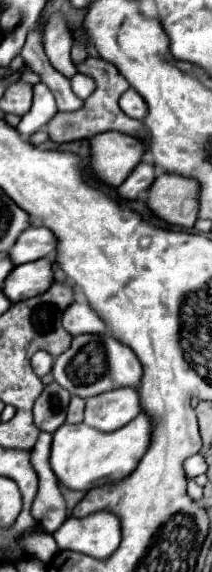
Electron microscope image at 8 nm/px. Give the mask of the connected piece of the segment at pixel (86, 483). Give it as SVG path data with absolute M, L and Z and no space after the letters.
M143 412L137 418L133 418L127 426L123 426L115 432L109 432L109 434L91 430L85 424L81 424L81 426L63 424L53 434L51 468L65 488L89 492L89 490L105 486L105 484L121 482L123 478L133 474L133 470L137 468L139 460L143 458L143 454L149 446L149 440L151 440L151 422Z

